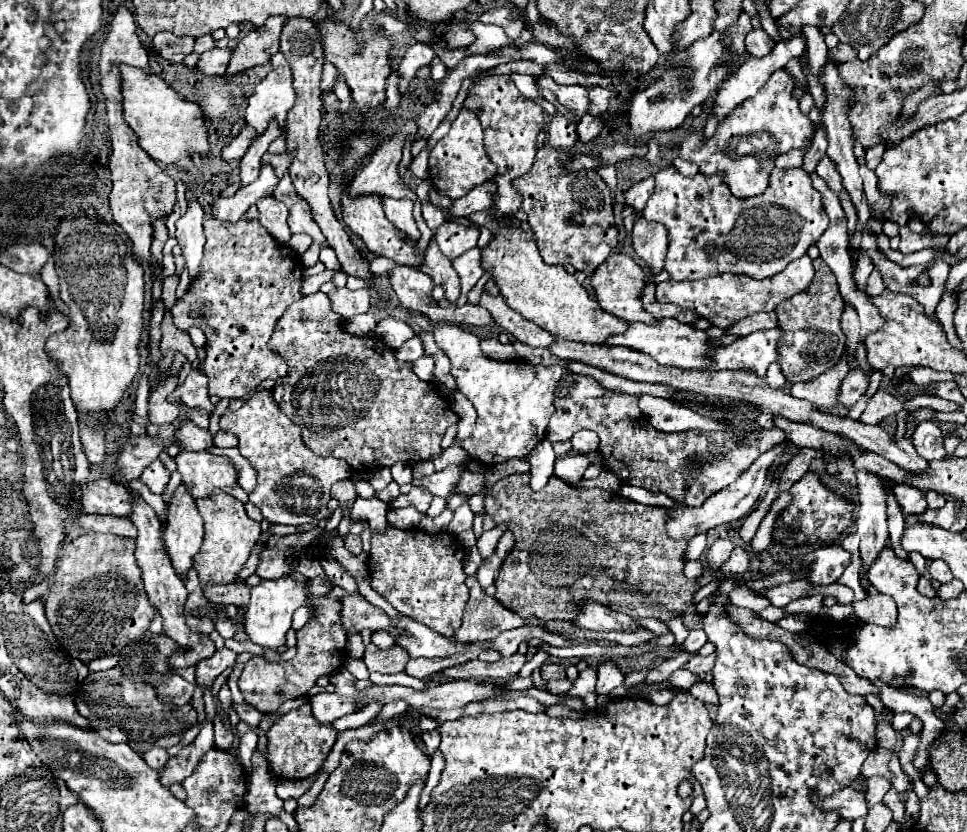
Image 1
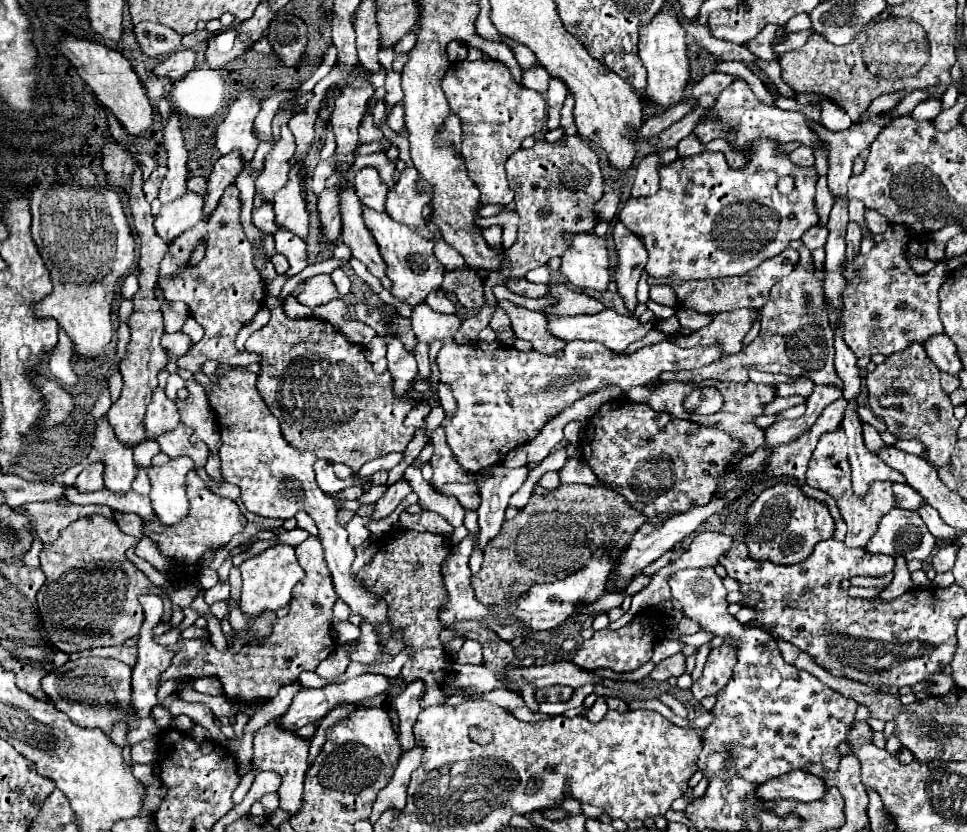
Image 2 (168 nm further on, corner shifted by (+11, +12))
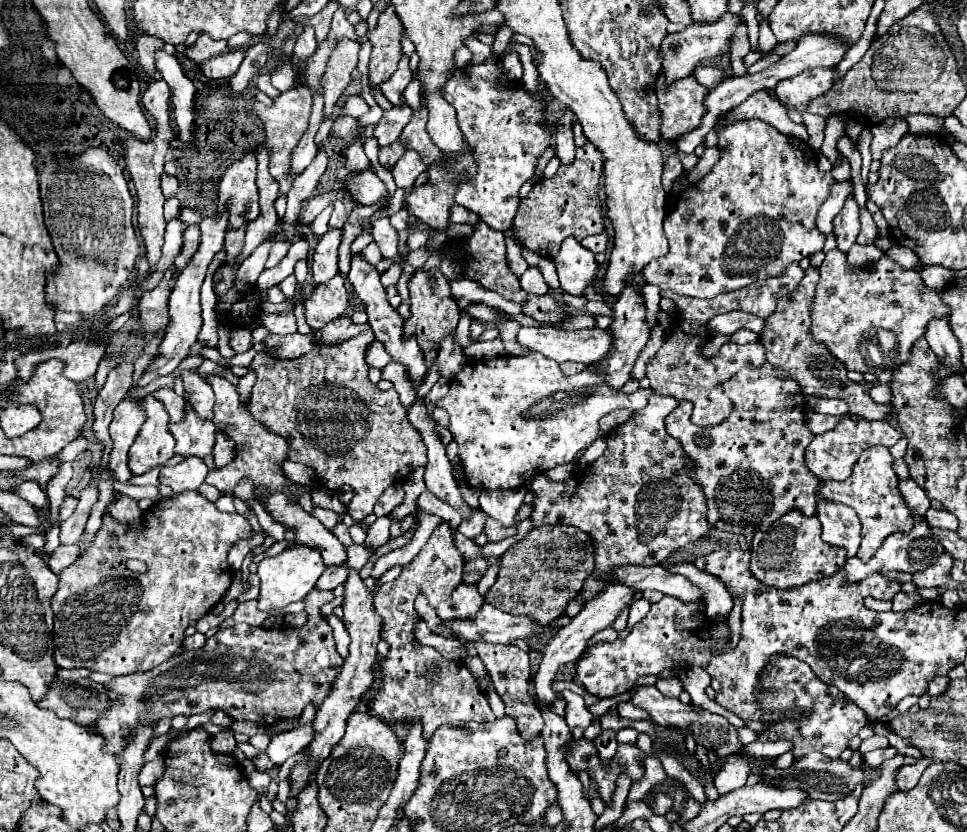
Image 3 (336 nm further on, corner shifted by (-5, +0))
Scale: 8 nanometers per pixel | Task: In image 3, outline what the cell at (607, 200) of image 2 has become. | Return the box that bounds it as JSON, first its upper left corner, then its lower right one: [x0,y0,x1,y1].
[582,230,608,254]

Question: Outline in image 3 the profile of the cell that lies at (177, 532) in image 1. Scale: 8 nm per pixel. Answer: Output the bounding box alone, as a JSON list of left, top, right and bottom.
[160,456,208,498]

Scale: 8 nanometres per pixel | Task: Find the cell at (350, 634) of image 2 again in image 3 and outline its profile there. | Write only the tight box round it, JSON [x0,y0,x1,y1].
[326,614,350,658]

